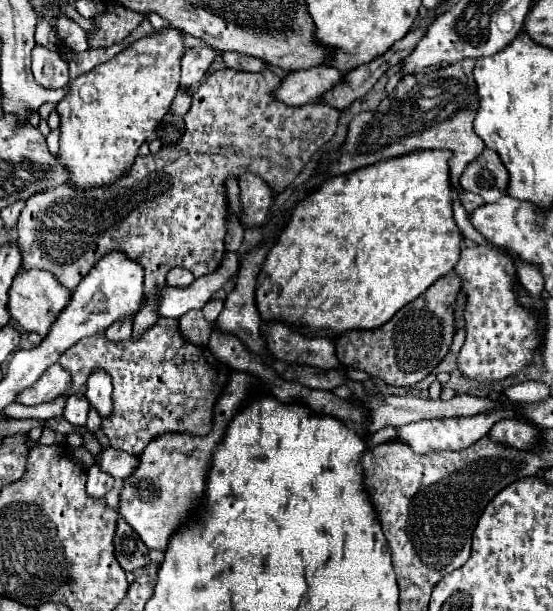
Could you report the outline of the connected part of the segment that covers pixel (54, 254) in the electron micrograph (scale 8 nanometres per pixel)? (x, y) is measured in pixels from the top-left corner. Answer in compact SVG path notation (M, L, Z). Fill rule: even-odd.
M222 68L222 70L216 70L212 72L202 84L200 88L196 90L196 94L192 96L192 106L188 110L188 114L184 116L184 122L186 122L186 132L182 136L182 140L176 144L176 146L170 146L166 150L160 150L156 156L148 154L148 156L136 156L134 160L134 166L130 168L130 174L122 174L120 178L116 178L116 182L108 184L108 186L96 186L96 188L76 188L72 184L66 184L66 186L58 186L54 190L46 190L46 192L38 192L34 194L30 200L26 200L26 206L20 214L20 220L18 220L18 248L20 248L20 254L22 254L22 270L30 270L30 268L38 268L38 270L46 270L50 274L54 274L54 278L58 282L62 282L62 286L66 286L70 292L80 284L80 280L98 264L100 258L104 258L110 250L122 250L132 262L140 264L144 268L144 276L146 276L146 284L144 284L144 298L146 298L146 304L144 308L136 314L133 324L132 338L138 339L148 330L152 328L156 322L158 322L158 300L160 300L160 292L164 290L166 286L166 274L176 268L176 266L182 266L186 270L190 270L194 274L194 278L202 278L202 276L208 276L212 272L216 272L216 268L220 266L220 262L224 260L224 254L226 254L226 248L224 248L224 236L226 236L226 216L228 216L228 198L226 198L226 178L228 176L244 176L246 172L250 174L258 174L272 190L272 194L280 194L284 192L292 180L300 174L300 170L306 166L306 162L310 162L310 158L320 150L320 146L324 146L336 132L336 122L338 122L338 110L328 106L328 104L306 104L306 106L286 106L284 102L280 102L276 96L274 96L274 90L280 86L280 78L276 74L272 74L270 70L264 70L264 72L258 72L258 74L252 74L252 72L240 72L240 70L230 70L230 68Z

